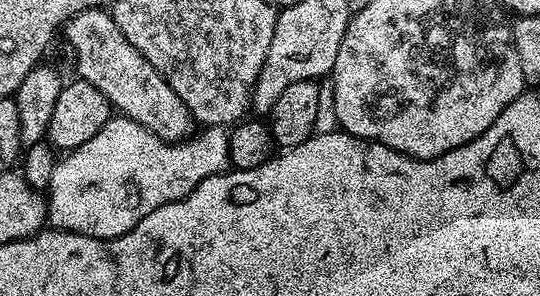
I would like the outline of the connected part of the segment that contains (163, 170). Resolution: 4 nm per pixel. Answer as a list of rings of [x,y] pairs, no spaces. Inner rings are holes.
[[[121,114],[115,115],[84,146],[67,151],[66,156],[55,163],[48,187],[48,204],[84,204],[90,208],[90,214],[84,214],[82,228],[88,224],[96,226],[96,214],[108,222],[110,208],[118,204],[154,204],[164,206],[162,200],[171,204],[170,196],[179,200],[185,198],[182,192],[190,195],[186,188],[192,190],[200,181],[209,176],[217,176],[227,171],[230,164],[228,154],[229,131],[222,126],[206,126],[197,138],[187,138],[177,142],[154,140],[156,134],[140,122],[130,120]],[[202,132],[202,137],[201,136]],[[166,160],[166,164],[162,164]],[[174,160],[182,160],[186,168],[174,168]]]

